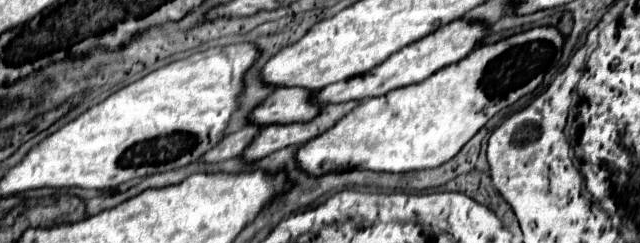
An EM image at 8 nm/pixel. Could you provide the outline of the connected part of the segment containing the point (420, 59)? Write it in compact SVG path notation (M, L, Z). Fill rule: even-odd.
M457 19L457 21L449 23L449 25L443 25L435 33L423 37L421 41L415 41L415 43L407 45L405 49L393 53L387 61L383 61L383 65L377 65L369 73L361 73L361 75L355 75L355 77L351 77L347 81L327 85L325 89L315 93L315 101L321 103L321 105L327 105L327 103L345 103L345 101L351 101L351 99L379 97L379 95L385 95L385 93L389 93L393 89L425 81L435 71L443 69L447 65L453 65L459 59L467 57L473 49L477 49L483 43L483 39L487 35L489 35L487 29L483 29L483 25L479 25L479 21L471 21L471 25L467 25L467 21Z

